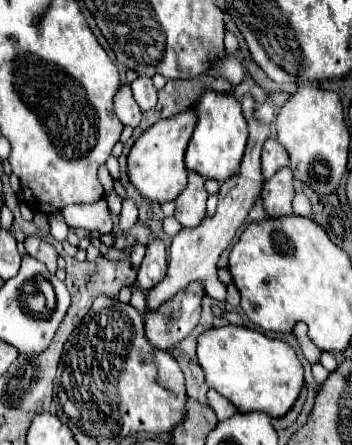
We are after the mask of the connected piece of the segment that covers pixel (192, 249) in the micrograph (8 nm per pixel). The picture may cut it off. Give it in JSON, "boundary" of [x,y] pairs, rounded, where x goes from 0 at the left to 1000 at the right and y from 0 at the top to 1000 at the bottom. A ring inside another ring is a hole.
{"boundary":[[[696,209],[679,218],[685,227],[685,249],[690,263],[707,276],[707,317],[702,317],[702,335],[685,362],[685,384],[679,393],[645,402],[628,411],[628,429],[622,429],[622,465],[616,479],[605,488],[582,488],[565,510],[548,515],[514,515],[486,546],[486,573],[480,573],[480,600],[474,600],[474,618],[463,622],[463,631],[452,631],[418,663],[418,699],[440,699],[463,676],[474,676],[480,667],[491,667],[503,654],[526,649],[537,636],[548,631],[574,631],[585,658],[634,681],[642,681],[642,652],[619,652],[619,636],[628,636],[616,620],[616,587],[622,573],[645,560],[645,551],[662,542],[673,515],[690,506],[702,479],[713,474],[719,456],[736,447],[741,420],[747,420],[747,393],[741,393],[741,330],[747,321],[764,312],[770,303],[770,285],[747,272],[736,272],[724,263],[724,222],[719,213]]]}

